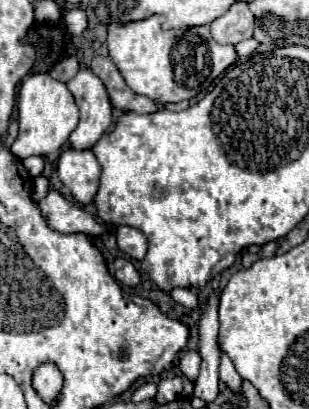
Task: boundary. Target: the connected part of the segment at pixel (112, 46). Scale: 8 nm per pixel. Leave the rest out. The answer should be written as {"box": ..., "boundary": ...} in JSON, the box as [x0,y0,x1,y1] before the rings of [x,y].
{"box":[108,16,234,104],"boundary":[[[150,16],[124,26],[108,26],[110,58],[136,94],[144,94],[160,104],[190,100],[206,90],[230,64],[234,64],[234,46],[216,44],[208,26],[164,30],[162,22],[162,16]]]}

